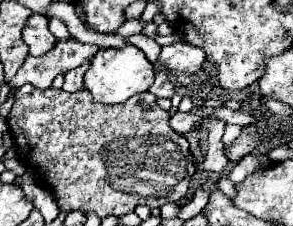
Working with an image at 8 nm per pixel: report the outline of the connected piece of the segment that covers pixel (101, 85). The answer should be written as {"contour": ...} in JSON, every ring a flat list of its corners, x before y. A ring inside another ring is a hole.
{"contour":[[125,45,121,49,99,49,99,53,91,59,91,67,85,73,85,89,105,105,125,103,129,97,147,91,153,85,155,69,147,61,145,53,135,45]]}

